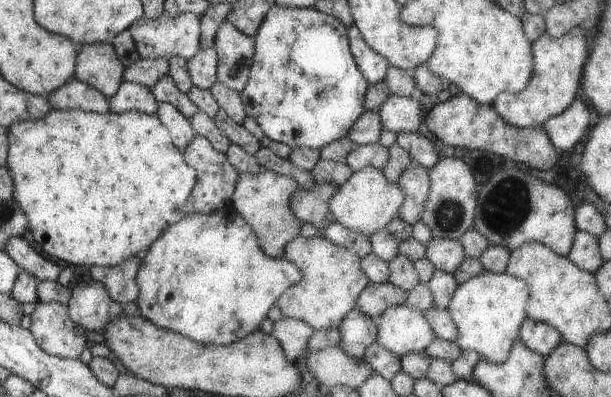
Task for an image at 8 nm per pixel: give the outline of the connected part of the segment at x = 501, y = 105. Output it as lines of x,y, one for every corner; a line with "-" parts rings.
576,28
565,32
563,37
552,38
546,33
539,36
539,40
533,43
535,56
535,70
529,86
521,92
501,93
492,106
512,126
520,128
539,128
545,126
548,120
557,117
569,110
569,106
576,101
575,96
579,92
579,82
583,82
585,67
591,55
587,48
585,32

